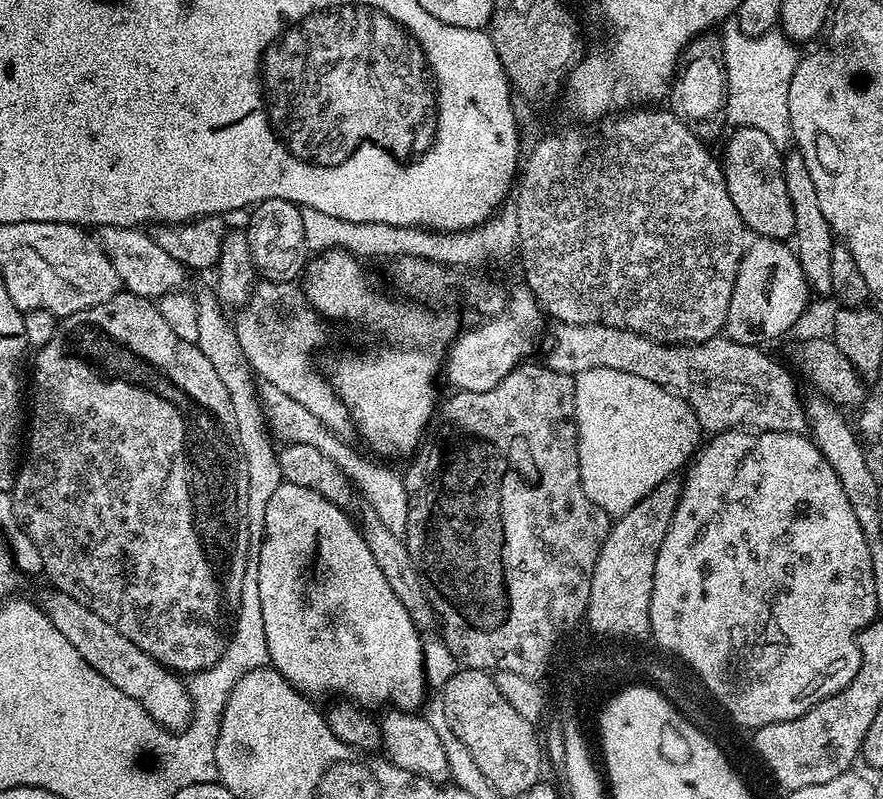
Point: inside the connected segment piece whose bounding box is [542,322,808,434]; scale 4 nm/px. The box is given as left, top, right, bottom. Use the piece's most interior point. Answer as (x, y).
(730, 386)

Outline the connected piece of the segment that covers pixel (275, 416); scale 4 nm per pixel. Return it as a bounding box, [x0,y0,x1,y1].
[257,381,409,535]

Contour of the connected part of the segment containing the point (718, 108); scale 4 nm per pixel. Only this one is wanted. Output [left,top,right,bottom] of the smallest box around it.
[670,30,728,130]

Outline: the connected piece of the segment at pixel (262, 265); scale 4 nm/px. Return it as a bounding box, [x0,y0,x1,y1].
[246,198,310,284]

